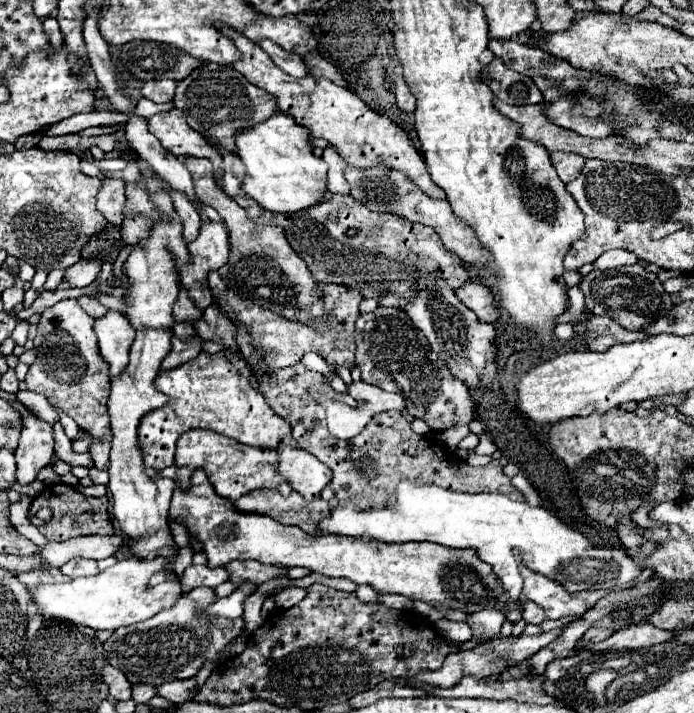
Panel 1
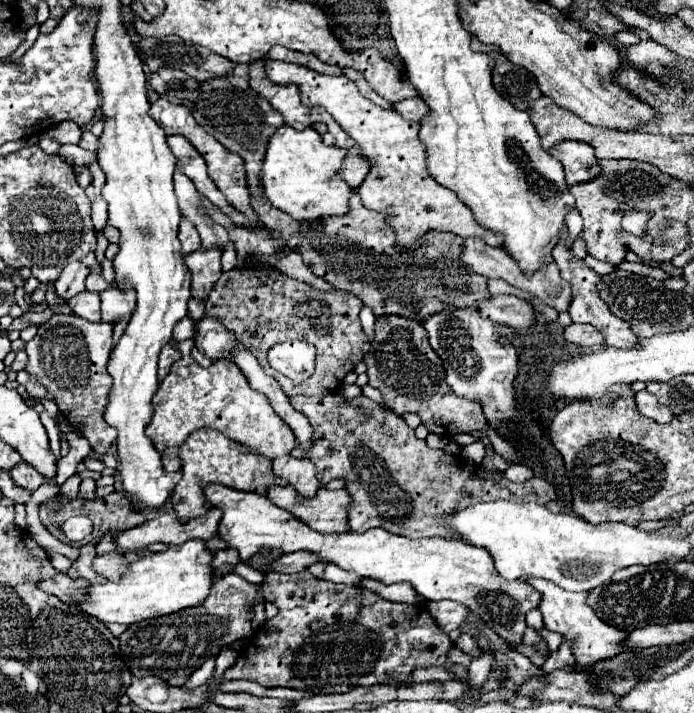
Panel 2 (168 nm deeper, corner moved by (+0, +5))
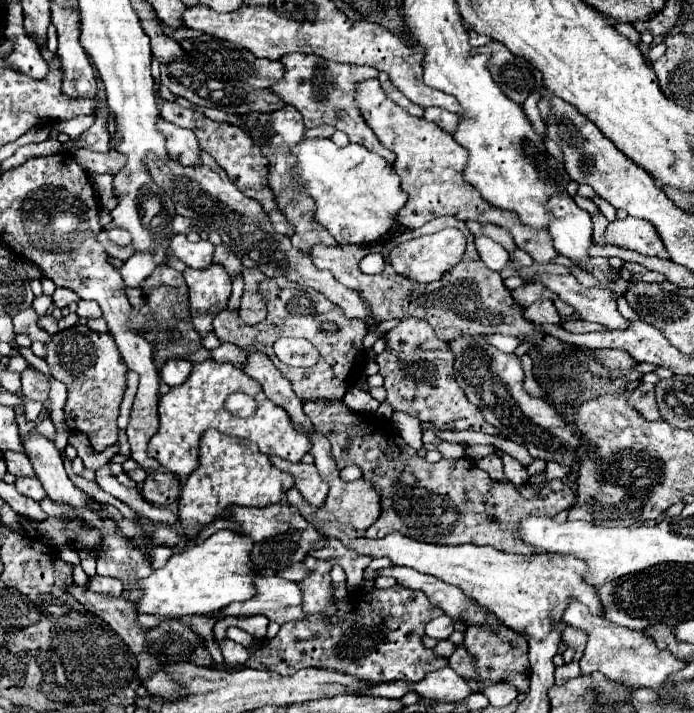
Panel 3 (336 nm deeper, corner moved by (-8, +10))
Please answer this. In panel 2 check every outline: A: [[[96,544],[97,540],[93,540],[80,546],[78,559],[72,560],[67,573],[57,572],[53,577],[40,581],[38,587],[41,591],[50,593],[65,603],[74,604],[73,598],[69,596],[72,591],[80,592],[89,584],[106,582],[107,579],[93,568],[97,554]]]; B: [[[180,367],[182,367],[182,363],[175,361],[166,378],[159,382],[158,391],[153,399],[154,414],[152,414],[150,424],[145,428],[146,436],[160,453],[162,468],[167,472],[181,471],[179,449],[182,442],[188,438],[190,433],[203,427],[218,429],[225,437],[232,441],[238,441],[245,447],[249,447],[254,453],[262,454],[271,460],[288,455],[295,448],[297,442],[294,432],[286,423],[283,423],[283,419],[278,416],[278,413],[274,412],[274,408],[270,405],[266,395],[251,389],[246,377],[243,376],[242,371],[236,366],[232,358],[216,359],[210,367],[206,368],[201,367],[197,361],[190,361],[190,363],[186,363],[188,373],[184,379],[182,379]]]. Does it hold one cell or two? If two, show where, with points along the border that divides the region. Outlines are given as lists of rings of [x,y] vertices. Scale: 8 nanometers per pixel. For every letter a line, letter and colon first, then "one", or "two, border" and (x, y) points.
A: two, border (66, 574), (74, 578), (80, 577), (89, 583)
B: one

